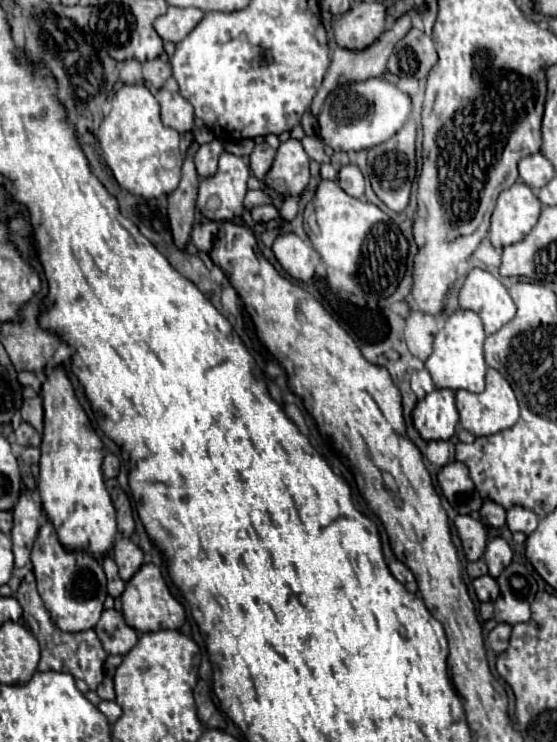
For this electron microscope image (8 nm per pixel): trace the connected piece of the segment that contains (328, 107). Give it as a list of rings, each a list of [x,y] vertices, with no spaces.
[[[385,78],[349,82],[349,84],[335,88],[327,96],[327,100],[317,116],[319,136],[335,152],[367,150],[381,142],[387,142],[391,136],[395,136],[401,130],[401,126],[407,122],[409,114],[411,114],[409,94],[401,92],[395,84],[387,82]]]

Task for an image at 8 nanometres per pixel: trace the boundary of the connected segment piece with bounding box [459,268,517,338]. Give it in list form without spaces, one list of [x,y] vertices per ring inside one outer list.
[[[473,268],[467,274],[467,280],[459,292],[459,304],[461,308],[473,310],[481,316],[485,338],[509,322],[517,310],[501,280],[481,268]]]

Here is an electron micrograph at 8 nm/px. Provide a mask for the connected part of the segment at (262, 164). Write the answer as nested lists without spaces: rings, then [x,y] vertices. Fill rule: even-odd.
[[[267,142],[257,144],[255,150],[251,152],[251,170],[259,180],[265,180],[265,174],[271,168],[273,158],[275,158],[275,150]]]

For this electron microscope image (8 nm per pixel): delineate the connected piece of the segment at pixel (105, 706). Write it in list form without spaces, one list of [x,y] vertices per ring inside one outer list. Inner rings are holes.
[[[103,700],[103,702],[101,702],[97,708],[99,708],[99,710],[101,710],[105,716],[107,716],[107,720],[109,720],[111,724],[113,724],[113,722],[115,722],[115,720],[121,716],[121,707],[117,706],[115,702],[105,702],[105,700]]]

